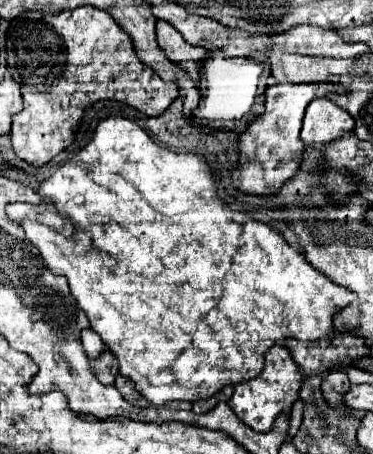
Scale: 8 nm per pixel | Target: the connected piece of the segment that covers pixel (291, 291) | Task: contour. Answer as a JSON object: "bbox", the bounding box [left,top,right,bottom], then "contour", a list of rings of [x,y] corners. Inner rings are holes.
{"bbox":[24,116,354,406],"contour":[[[110,116],[102,120],[90,144],[82,148],[76,156],[98,156],[98,158],[92,162],[84,162],[78,158],[72,162],[66,162],[48,180],[40,184],[40,196],[54,198],[54,206],[58,208],[58,212],[74,222],[76,234],[72,238],[64,238],[52,228],[36,220],[30,220],[24,224],[26,238],[40,250],[46,266],[54,274],[62,274],[68,278],[70,292],[78,300],[80,308],[86,312],[92,330],[102,336],[104,344],[118,358],[120,374],[128,376],[136,384],[136,390],[146,400],[150,400],[156,406],[170,402],[170,400],[188,400],[188,402],[206,400],[214,396],[218,390],[222,390],[224,386],[234,386],[242,380],[250,380],[252,376],[258,376],[258,370],[264,368],[264,356],[270,346],[282,344],[286,338],[296,338],[304,342],[322,342],[334,336],[332,316],[340,312],[342,308],[346,308],[350,302],[354,302],[354,294],[334,284],[332,280],[328,280],[316,268],[312,268],[310,262],[302,254],[298,254],[294,248],[290,248],[286,240],[280,234],[276,234],[270,226],[254,222],[244,212],[234,212],[226,208],[224,202],[216,196],[212,170],[200,156],[182,154],[182,152],[176,154],[174,150],[160,148],[156,142],[152,142],[152,138],[138,124],[134,124],[132,120],[120,118],[120,116]]]}

